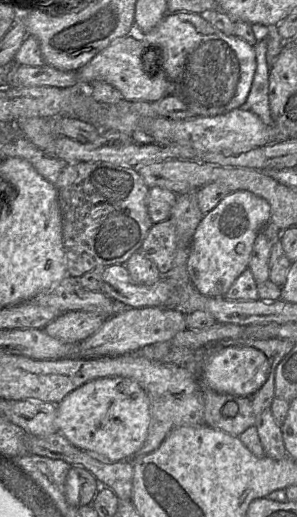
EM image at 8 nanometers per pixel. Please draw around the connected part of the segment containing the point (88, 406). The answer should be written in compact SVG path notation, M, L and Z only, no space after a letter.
M104 377L89 381L70 392L57 404L57 426L71 444L88 453L103 456L108 462L130 460L143 446L149 430L149 399L141 386L128 378Z

